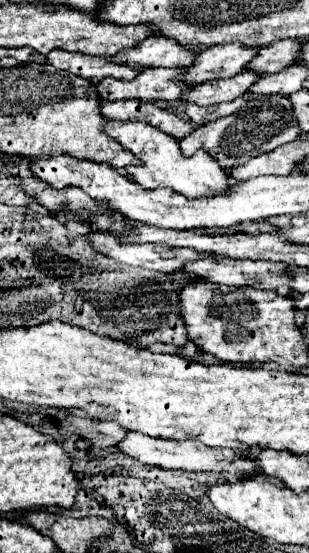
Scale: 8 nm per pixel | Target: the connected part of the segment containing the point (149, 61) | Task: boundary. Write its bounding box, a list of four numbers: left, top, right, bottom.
[112,34,198,66]

